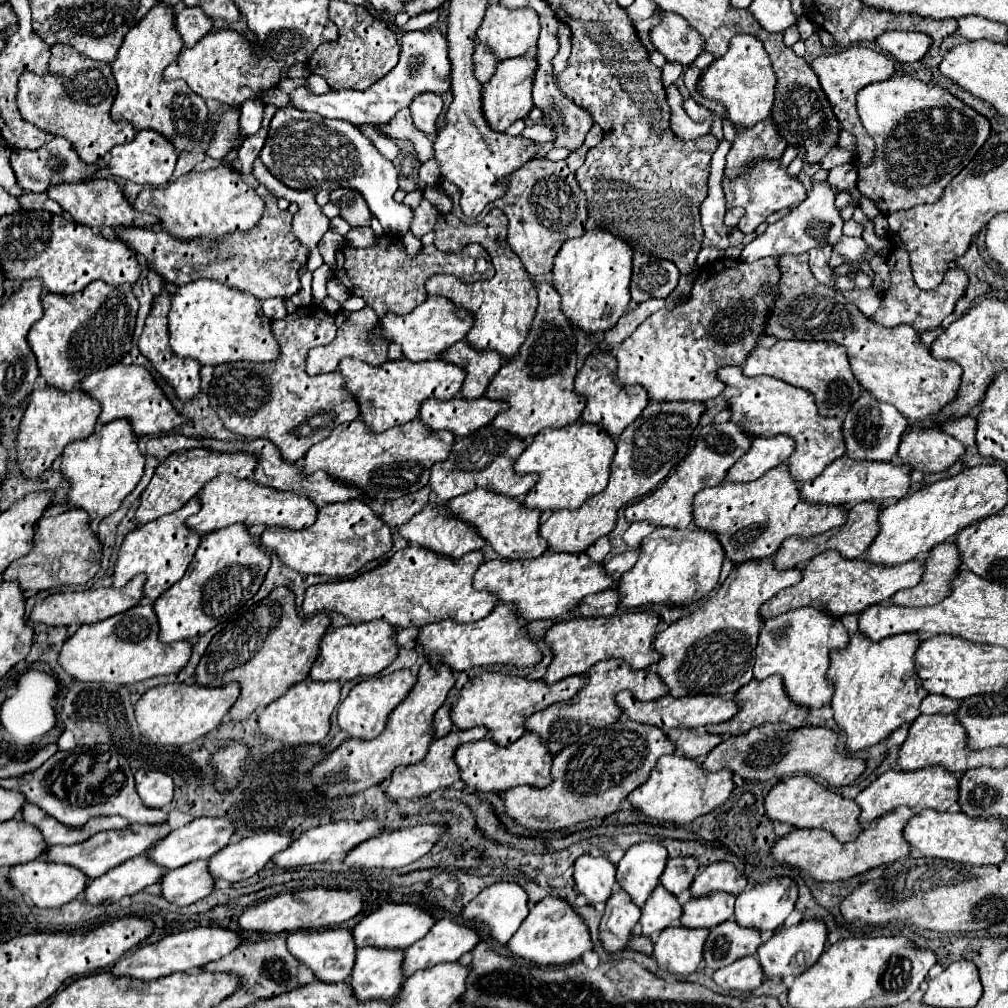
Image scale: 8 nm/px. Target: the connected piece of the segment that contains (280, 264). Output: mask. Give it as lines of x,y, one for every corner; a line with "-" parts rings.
257,186
255,190
263,202
265,210
261,220
251,228
235,234
227,234
219,242
209,242
203,238
183,242
173,238
171,234
159,230
151,232
147,228
113,228
119,232
119,238
131,246
139,256
145,256
147,266
153,268
163,280
183,286
187,282
195,282
201,278
209,278
241,292
249,292
255,298
289,298
301,290
299,284
299,268
305,266
307,250
299,244
295,234
291,232
291,214
287,210
277,208
277,198
265,188

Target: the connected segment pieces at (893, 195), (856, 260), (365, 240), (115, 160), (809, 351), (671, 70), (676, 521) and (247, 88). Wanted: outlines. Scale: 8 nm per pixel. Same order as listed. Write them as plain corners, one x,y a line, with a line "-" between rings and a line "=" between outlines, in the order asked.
891,76
891,78
883,80
883,82
869,84
869,86
861,88
861,90
857,92
857,112
859,112
859,118
861,118
863,128
865,128
867,134
875,140
875,158
871,160
871,164
867,164
867,166
857,166
857,190
859,190
863,196
867,196
869,200
873,200
875,206
879,208
879,212
885,214
885,216
887,216
887,214
893,214
893,212
897,212
897,210
901,210
901,208
913,208
913,206
917,206
917,204
937,202
939,196
943,194
945,186
971,162
971,158
973,158
973,156
977,154
977,150
987,142
989,132
991,132
991,126
989,126
987,118
983,118
981,114
977,114
973,108
965,106
961,100
957,100
955,96
951,96
947,90
943,90
943,88
939,88
939,86
923,84
923,82
919,82
919,80
911,78
911,76
=
841,236
841,240
835,244
833,252
837,252
839,256
847,258
853,264
865,264
869,262
869,254
867,254
867,244
861,238
853,238
853,236
=
351,228
351,234
347,234
345,244
353,244
353,246
371,246
371,242
375,242
375,238
379,238
371,228
=
141,130
129,144
121,144
111,150
109,172
123,180
131,180
137,184
151,184
151,186
159,188
171,180
175,162
177,162
175,148
165,136
161,136
159,132
153,132
153,130
=
781,340
771,348
757,346
745,360
743,366
745,376
775,376
783,382
803,388
815,396
817,408
821,416
843,418
853,402
859,398
859,382
851,374
851,366
847,362
845,348
835,342
801,342
801,340
=
666,62
662,67
662,82
665,87
674,84
683,73
683,68
678,63
=
723,422
719,426
705,426
695,442
695,448
691,450
691,454
685,458
685,462
671,472
661,488
649,492
647,496
643,496
639,502
631,504
625,508
625,518
627,522
651,522
657,528
669,526
669,528
687,528
693,522
691,516
691,500
693,496
709,486
717,486
725,480
725,474
729,470
729,466
733,466
751,446
751,436
745,434
743,430
739,430
737,424
733,422
=
217,30
209,32
193,48
181,50
177,60
165,68
163,78
167,82
177,78
185,80
189,88
203,100
219,100
229,106
241,106
255,92
261,94
267,88
275,86
281,78
283,68
285,64
275,62
271,56
257,56
251,44
235,30

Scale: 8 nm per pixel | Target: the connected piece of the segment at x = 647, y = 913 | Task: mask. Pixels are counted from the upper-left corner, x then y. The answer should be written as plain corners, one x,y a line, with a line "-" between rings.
661,884
651,892
641,914
641,934
655,938
661,930
673,926
681,918
681,904

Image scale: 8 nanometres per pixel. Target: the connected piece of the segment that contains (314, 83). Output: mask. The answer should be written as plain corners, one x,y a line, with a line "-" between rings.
311,74
311,76
307,78
307,88
313,90
313,92
329,92
329,90
331,90
329,84
327,84
323,78
315,76
315,74

